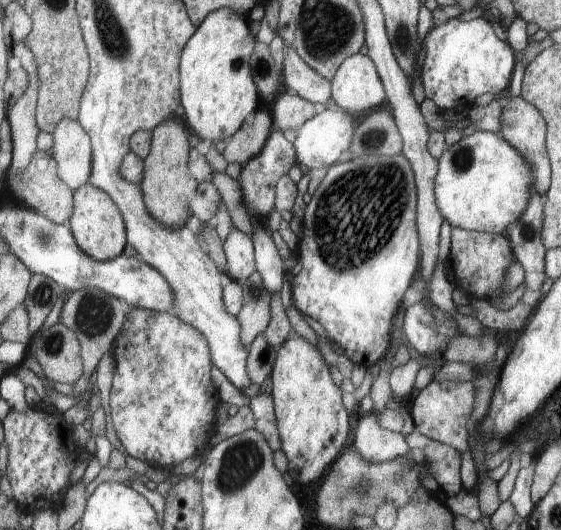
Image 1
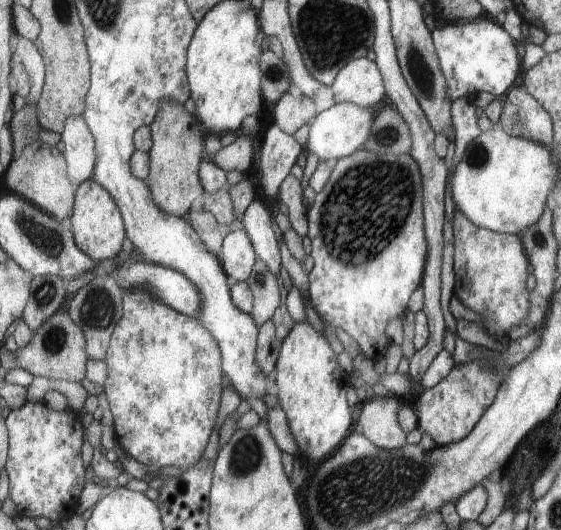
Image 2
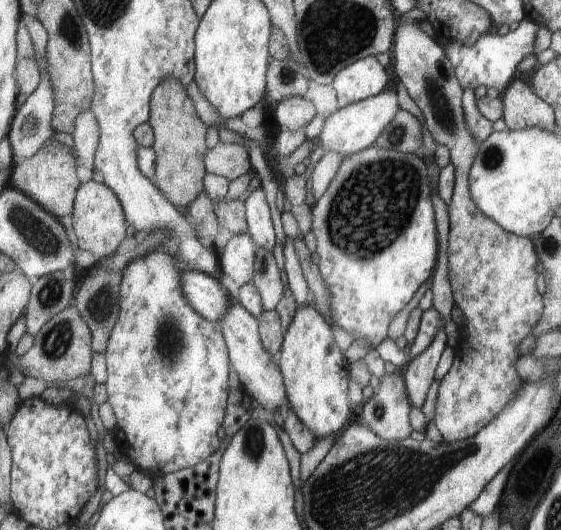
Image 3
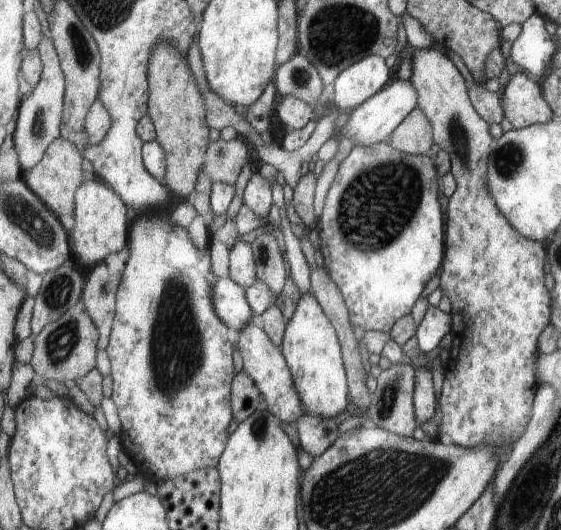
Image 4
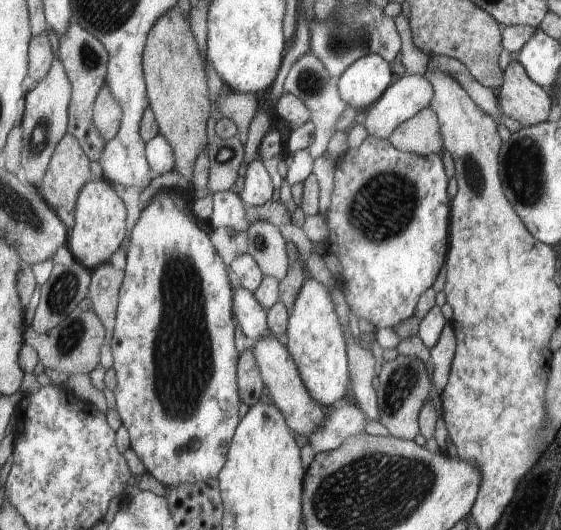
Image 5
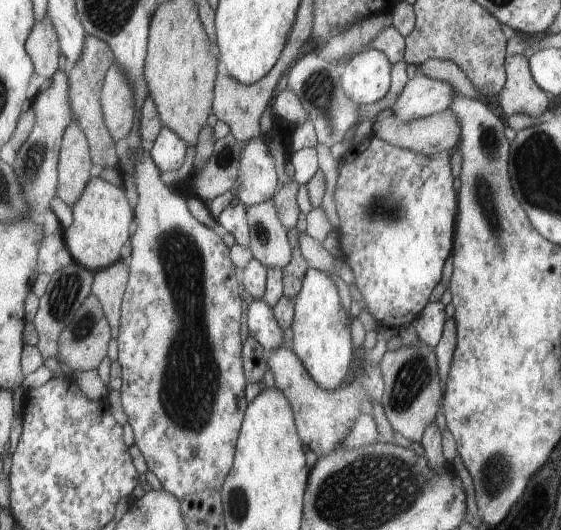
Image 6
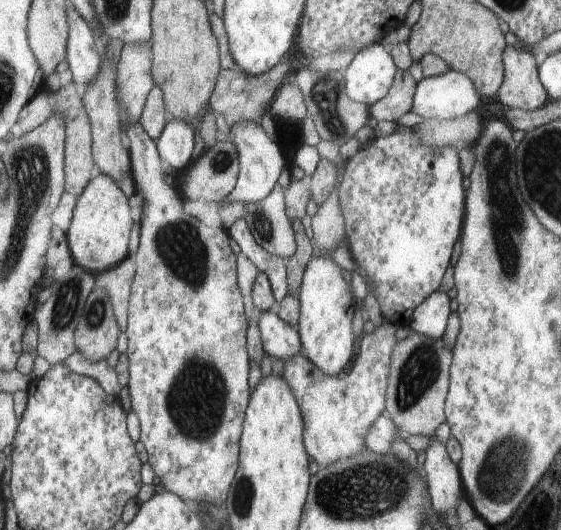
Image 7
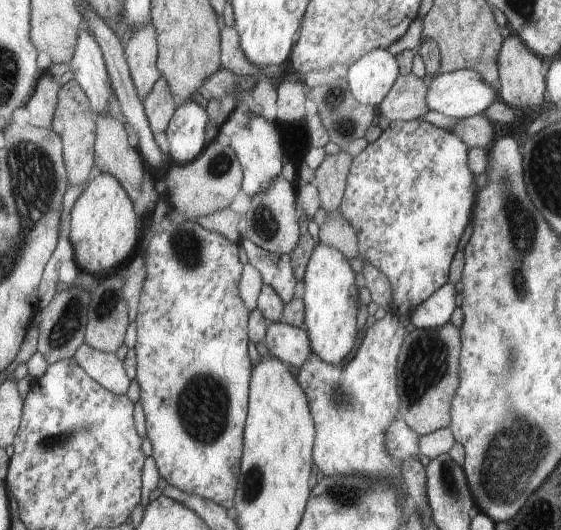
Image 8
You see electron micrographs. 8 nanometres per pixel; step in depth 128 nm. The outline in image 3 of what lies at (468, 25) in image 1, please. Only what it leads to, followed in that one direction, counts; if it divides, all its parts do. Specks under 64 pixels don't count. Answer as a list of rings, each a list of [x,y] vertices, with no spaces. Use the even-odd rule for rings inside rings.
[[[526,15],[523,20],[518,22],[515,30],[508,31],[504,36],[499,36],[497,33],[485,33],[478,36],[477,40],[468,47],[453,39],[438,39],[438,42],[446,57],[449,58],[449,62],[452,63],[462,90],[467,85],[471,85],[474,89],[481,84],[486,88],[496,88],[501,94],[510,83],[511,76],[514,76],[513,72],[515,72],[517,62],[533,52],[533,40],[535,40],[535,32],[539,28],[536,21]]]

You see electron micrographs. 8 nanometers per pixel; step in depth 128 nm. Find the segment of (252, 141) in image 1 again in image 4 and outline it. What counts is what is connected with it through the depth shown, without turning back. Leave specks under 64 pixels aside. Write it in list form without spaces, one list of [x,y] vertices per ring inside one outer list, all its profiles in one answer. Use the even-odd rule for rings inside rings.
[[[236,136],[228,141],[219,138],[209,143],[201,170],[211,182],[232,185],[247,161],[254,160],[250,147],[243,138]]]

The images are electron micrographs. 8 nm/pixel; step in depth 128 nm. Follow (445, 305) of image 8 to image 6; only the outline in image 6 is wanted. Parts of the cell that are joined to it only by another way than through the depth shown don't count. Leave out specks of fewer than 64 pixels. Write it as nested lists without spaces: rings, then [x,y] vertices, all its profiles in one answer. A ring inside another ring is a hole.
[[[440,301],[429,302],[419,316],[411,322],[418,340],[433,348],[442,337],[445,322],[444,305]]]

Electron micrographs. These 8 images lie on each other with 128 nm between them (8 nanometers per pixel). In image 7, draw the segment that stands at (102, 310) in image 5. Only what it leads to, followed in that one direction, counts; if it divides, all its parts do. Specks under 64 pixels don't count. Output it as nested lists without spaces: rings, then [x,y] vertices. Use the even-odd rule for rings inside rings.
[[[133,255],[124,258],[113,266],[113,270],[106,270],[101,274],[94,274],[94,286],[103,287],[110,296],[110,303],[119,326],[120,332],[126,330],[126,316],[130,286],[135,274]]]

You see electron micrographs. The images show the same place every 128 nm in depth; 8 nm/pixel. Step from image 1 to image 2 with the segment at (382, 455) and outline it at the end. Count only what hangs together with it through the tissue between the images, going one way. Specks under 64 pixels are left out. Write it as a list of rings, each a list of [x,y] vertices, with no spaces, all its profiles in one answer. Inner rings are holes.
[[[387,394],[365,400],[357,416],[355,430],[382,449],[396,449],[405,444],[405,432],[398,423],[397,396]]]

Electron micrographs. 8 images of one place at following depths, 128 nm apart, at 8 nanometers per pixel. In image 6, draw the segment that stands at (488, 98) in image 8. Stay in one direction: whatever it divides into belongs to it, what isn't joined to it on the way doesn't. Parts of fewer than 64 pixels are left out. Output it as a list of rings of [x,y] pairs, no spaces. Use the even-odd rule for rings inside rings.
[[[418,71],[413,78],[407,79],[396,96],[390,108],[394,114],[392,118],[410,121],[447,111],[455,94],[459,92],[448,82],[429,78]]]

